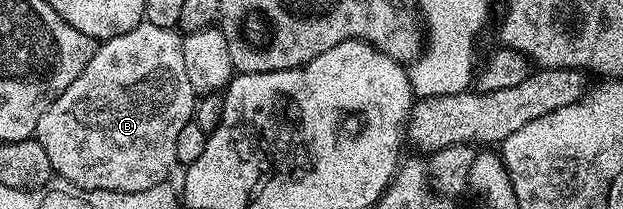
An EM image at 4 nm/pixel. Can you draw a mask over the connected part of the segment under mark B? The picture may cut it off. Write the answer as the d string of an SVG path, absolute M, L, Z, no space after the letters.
M144 23L125 35L106 38L96 48L81 75L41 115L34 136L45 147L52 170L60 173L68 186L76 185L79 191L145 191L164 184L171 168L176 168L177 134L181 127L192 124L196 100L195 88L185 75L183 37L175 29Z

